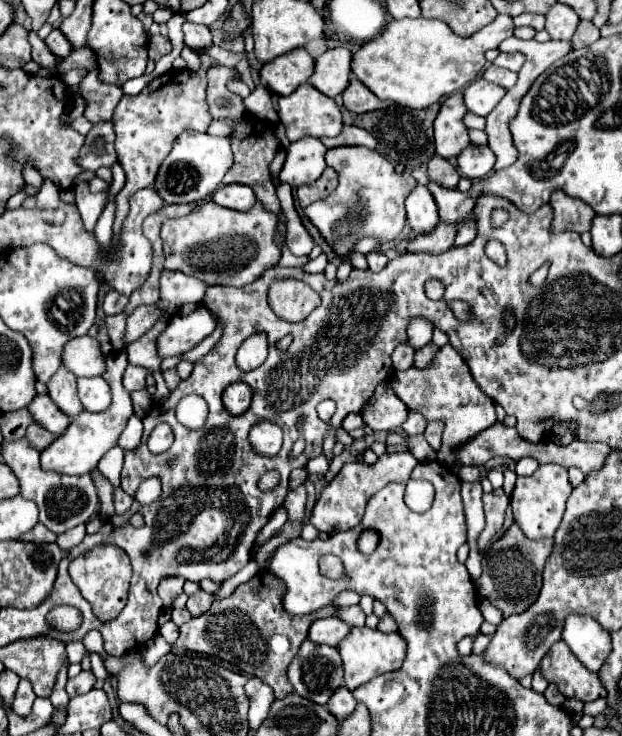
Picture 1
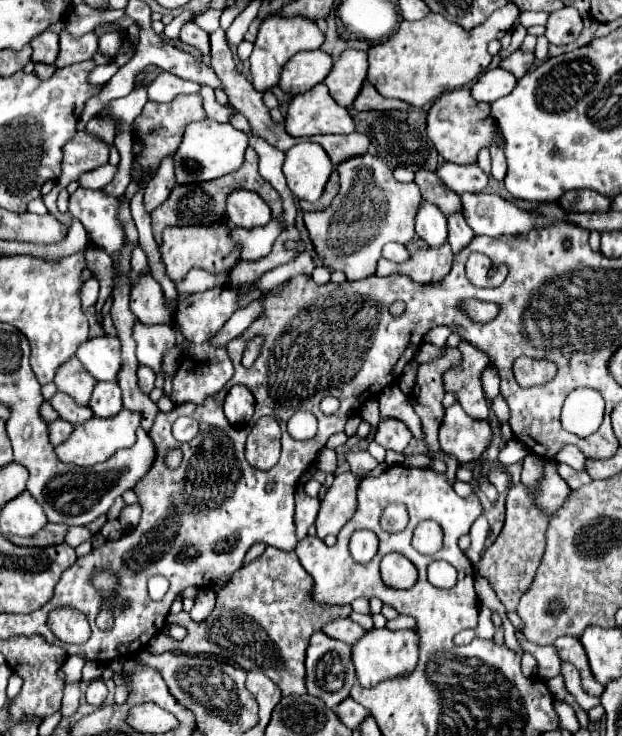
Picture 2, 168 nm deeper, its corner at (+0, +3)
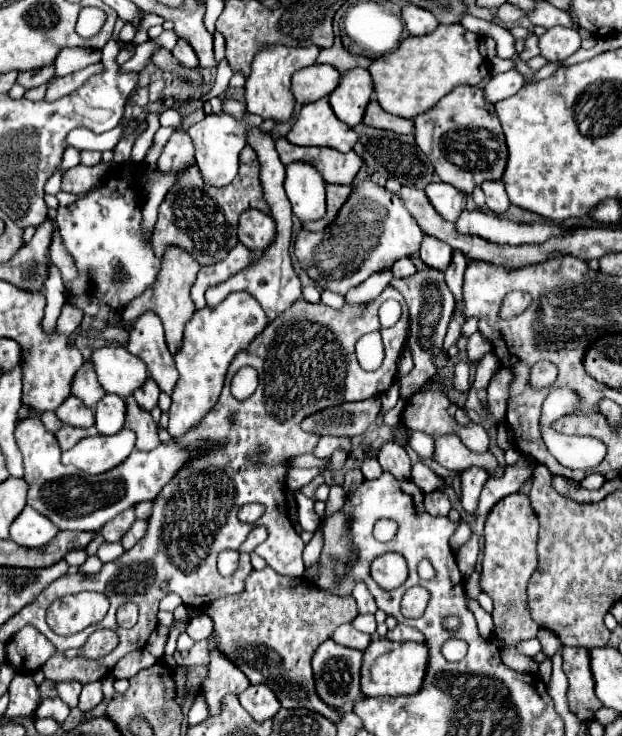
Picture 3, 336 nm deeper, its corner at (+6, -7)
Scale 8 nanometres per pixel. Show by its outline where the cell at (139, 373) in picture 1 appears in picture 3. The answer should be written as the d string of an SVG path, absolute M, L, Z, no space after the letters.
M145 380L145 384L141 388L137 388L133 392L137 404L143 408L143 410L151 410L153 406L157 406L157 398L159 398L159 386L155 384L155 380Z

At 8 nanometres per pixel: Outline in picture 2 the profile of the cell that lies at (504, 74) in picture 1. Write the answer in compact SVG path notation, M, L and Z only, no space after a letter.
M515 50L509 58L505 58L501 62L501 68L507 68L509 72L513 72L517 78L521 78L535 62L535 52L533 50Z

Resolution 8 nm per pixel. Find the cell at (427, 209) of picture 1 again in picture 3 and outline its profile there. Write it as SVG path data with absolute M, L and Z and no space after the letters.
M425 234L425 238L421 240L421 248L419 248L419 256L421 260L431 266L431 268L437 268L437 270L445 270L451 262L451 252L453 248L451 246L445 246L445 242L437 240L437 238L429 238Z

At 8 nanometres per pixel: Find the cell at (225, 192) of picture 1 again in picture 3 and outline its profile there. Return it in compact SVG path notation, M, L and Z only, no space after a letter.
M247 210L239 222L239 242L249 250L261 252L275 238L275 222L261 210Z

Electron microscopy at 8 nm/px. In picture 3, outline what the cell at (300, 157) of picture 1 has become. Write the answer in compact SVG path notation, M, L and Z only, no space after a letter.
M307 162L287 166L285 192L293 206L293 214L305 220L319 220L325 214L325 182Z

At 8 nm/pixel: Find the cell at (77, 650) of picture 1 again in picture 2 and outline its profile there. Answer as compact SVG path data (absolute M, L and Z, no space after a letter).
M69 656L61 670L65 672L65 684L71 684L71 682L79 682L81 680L81 668L83 668L85 660L81 656Z

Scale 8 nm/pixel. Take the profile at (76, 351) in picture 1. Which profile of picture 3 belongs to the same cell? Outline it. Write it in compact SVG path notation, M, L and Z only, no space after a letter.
M125 346L97 348L91 354L91 362L101 388L121 398L133 394L149 378L145 364L137 356L129 354Z

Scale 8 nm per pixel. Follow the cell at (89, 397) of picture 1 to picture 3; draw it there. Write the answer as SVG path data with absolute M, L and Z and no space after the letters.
M105 394L95 406L95 428L99 434L115 434L125 422L125 402L117 394Z

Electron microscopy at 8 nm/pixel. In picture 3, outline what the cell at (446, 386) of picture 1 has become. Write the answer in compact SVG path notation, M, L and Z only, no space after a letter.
M475 332L467 342L467 358L469 358L469 362L479 364L481 358L485 354L489 354L489 352L491 352L491 344L479 332Z

